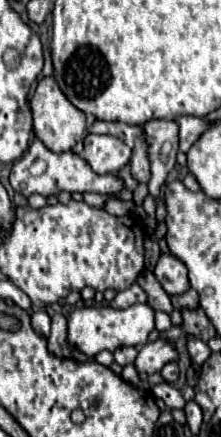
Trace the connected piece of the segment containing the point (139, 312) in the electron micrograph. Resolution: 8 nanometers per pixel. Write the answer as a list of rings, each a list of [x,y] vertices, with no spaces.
[[[136,303],[128,309],[114,309],[111,306],[90,306],[76,308],[68,317],[68,343],[76,345],[88,357],[108,349],[116,351],[124,345],[144,345],[150,331],[154,329],[154,309],[146,303]]]

